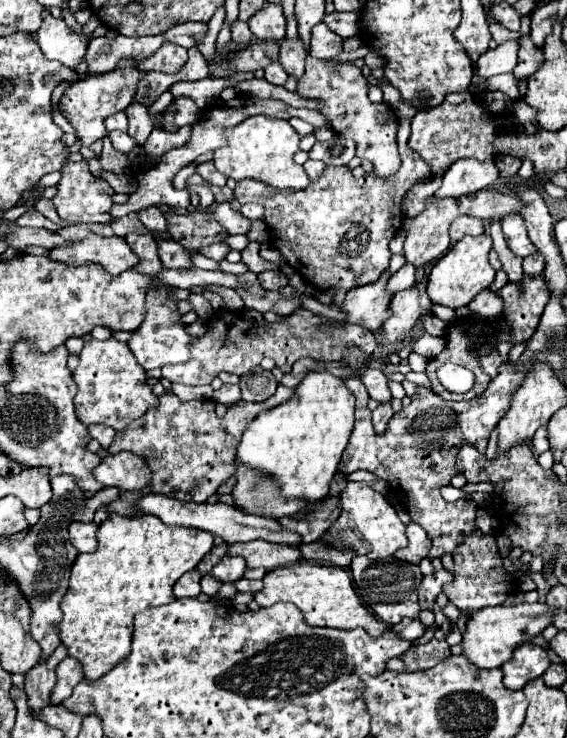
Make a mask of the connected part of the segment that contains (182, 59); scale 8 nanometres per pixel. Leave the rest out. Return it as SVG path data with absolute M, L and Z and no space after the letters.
M162 43L160 49L148 59L140 61L138 71L160 71L160 73L178 73L188 61L188 53L184 47Z

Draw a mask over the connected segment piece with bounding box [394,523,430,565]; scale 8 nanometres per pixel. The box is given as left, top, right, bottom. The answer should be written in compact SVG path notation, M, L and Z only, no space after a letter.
M408 523L406 535L408 535L408 545L404 549L398 549L394 553L394 557L398 561L406 561L406 563L418 565L428 555L430 539L426 537L426 531L418 523Z

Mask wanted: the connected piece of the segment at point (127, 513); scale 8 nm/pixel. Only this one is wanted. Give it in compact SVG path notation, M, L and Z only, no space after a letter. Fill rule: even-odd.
M278 385L276 393L260 403L246 403L238 401L236 405L228 407L226 415L220 419L214 413L214 401L180 401L174 393L160 395L160 405L150 409L144 417L130 423L124 431L118 431L114 443L110 445L110 453L132 451L142 455L150 469L154 471L152 481L148 487L140 491L126 491L120 493L112 503L106 505L108 513L118 513L122 517L134 517L142 511L136 507L136 501L148 493L160 493L174 497L178 501L198 501L204 503L210 495L216 493L218 485L224 483L228 477L236 473L236 447L238 439L242 437L244 427L266 409L272 409L292 397L294 389ZM162 459L162 461L160 461Z

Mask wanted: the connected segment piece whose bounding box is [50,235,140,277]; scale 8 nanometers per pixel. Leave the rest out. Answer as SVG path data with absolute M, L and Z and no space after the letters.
M90 235L68 247L56 247L50 251L50 259L68 265L98 263L114 277L120 275L122 271L136 267L140 261L128 247L124 237L100 237L100 235Z

